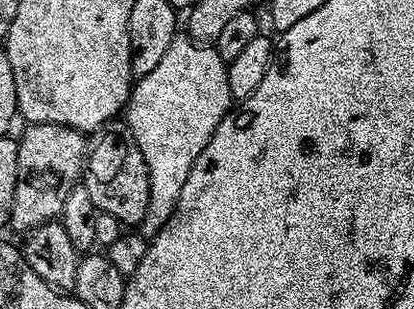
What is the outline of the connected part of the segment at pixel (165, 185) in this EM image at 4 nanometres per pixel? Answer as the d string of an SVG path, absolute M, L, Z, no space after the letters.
M178 37L171 41L171 49L163 53L163 61L159 61L151 73L140 76L129 92L123 119L129 124L129 132L135 137L149 166L149 212L139 225L140 234L146 240L154 239L157 230L171 217L179 201L179 193L183 193L183 185L187 185L187 173L191 173L191 165L195 165L197 155L203 153L207 141L211 141L211 133L215 133L219 121L223 121L234 106L235 100L227 85L228 72L229 68L219 57L216 46Z

